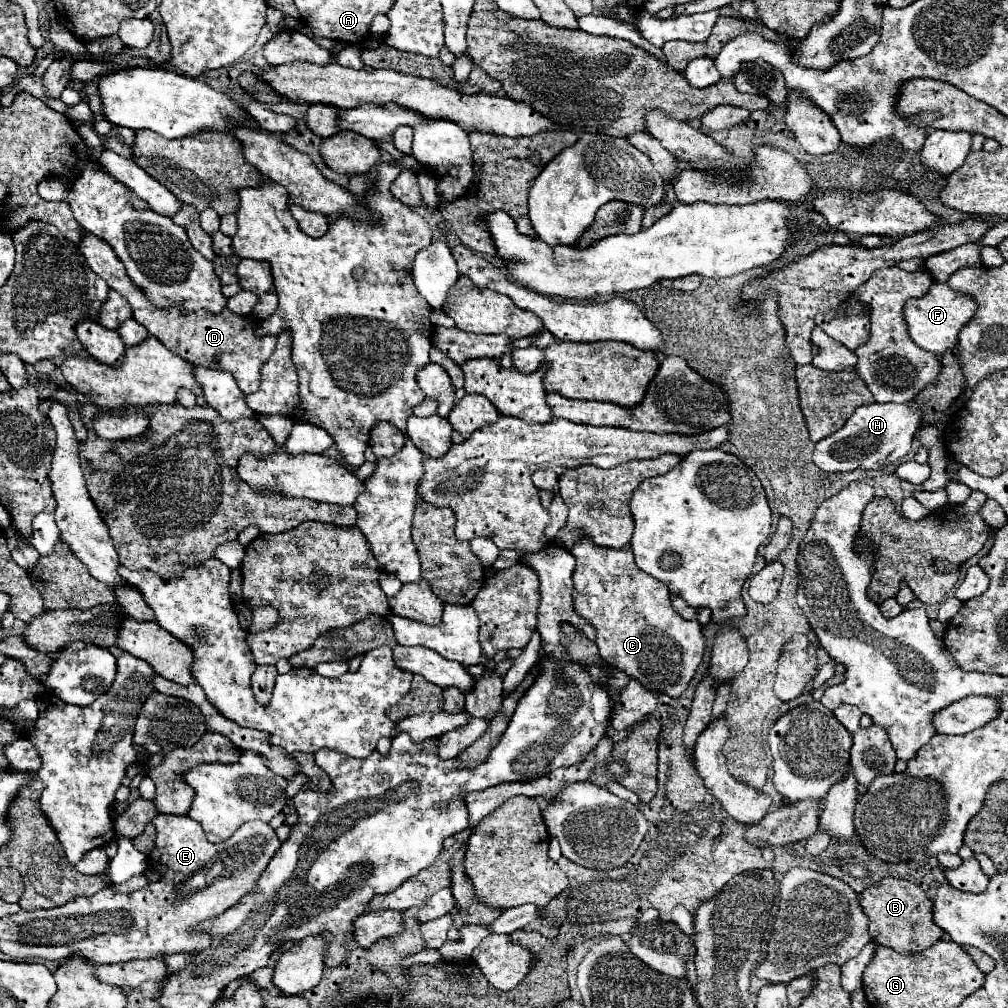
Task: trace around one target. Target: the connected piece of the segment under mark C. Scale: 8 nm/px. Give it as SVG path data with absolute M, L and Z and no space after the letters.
M583 537L583 541L571 547L571 553L577 559L577 567L573 571L573 609L583 615L589 625L593 625L597 633L595 643L601 657L617 665L629 677L639 679L647 689L665 693L669 697L679 697L687 689L695 669L703 659L705 637L701 633L699 621L687 621L671 607L669 589L635 565L629 545L623 549L607 549Z

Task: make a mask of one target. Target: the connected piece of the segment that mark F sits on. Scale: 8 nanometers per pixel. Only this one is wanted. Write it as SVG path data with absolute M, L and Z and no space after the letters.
M933 283L933 287L925 297L907 301L903 315L907 319L911 339L919 347L933 351L937 355L943 355L947 349L959 343L959 331L963 329L963 325L969 323L975 311L977 311L977 303L975 299L971 299L971 295L961 295L959 291L951 289L947 283Z

